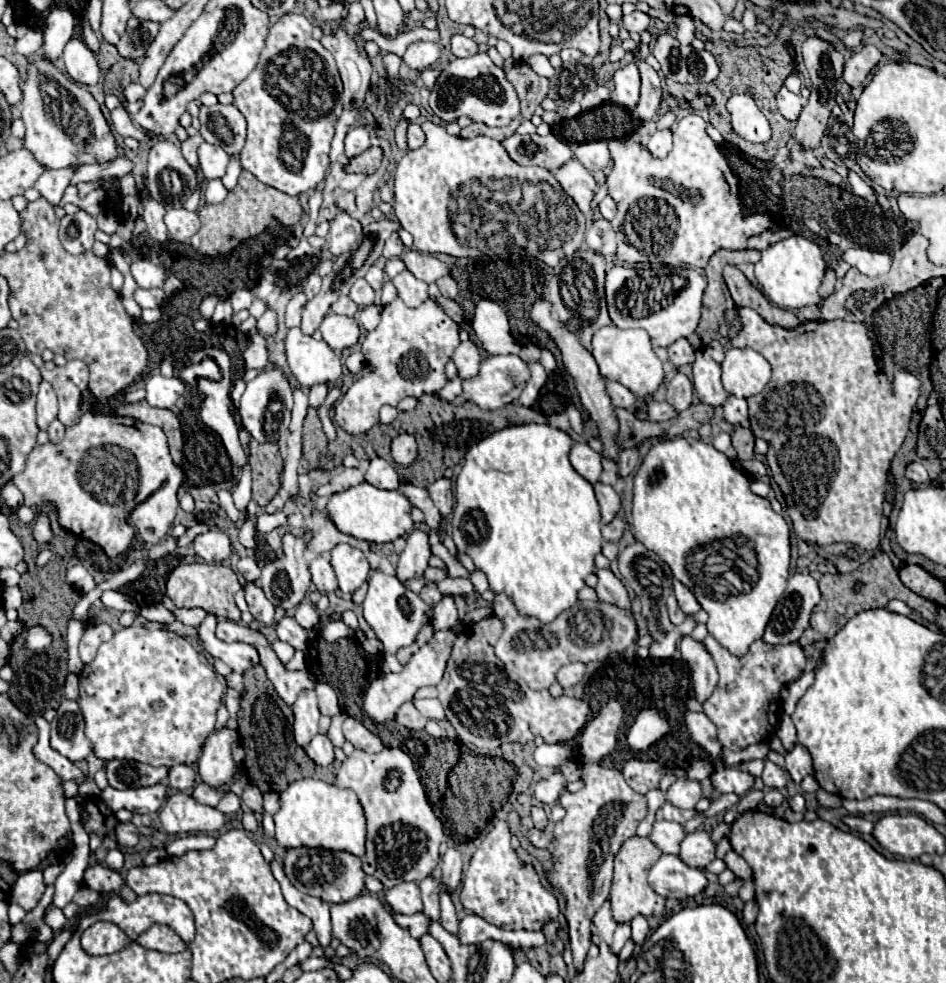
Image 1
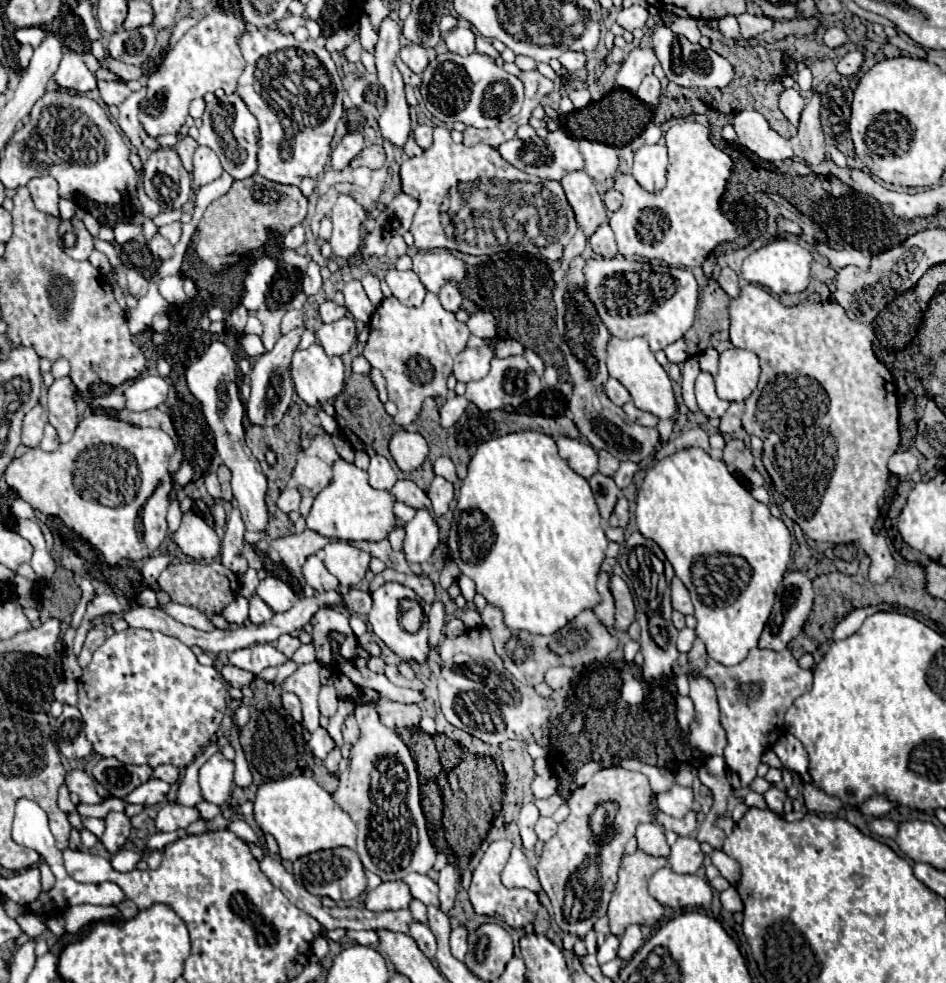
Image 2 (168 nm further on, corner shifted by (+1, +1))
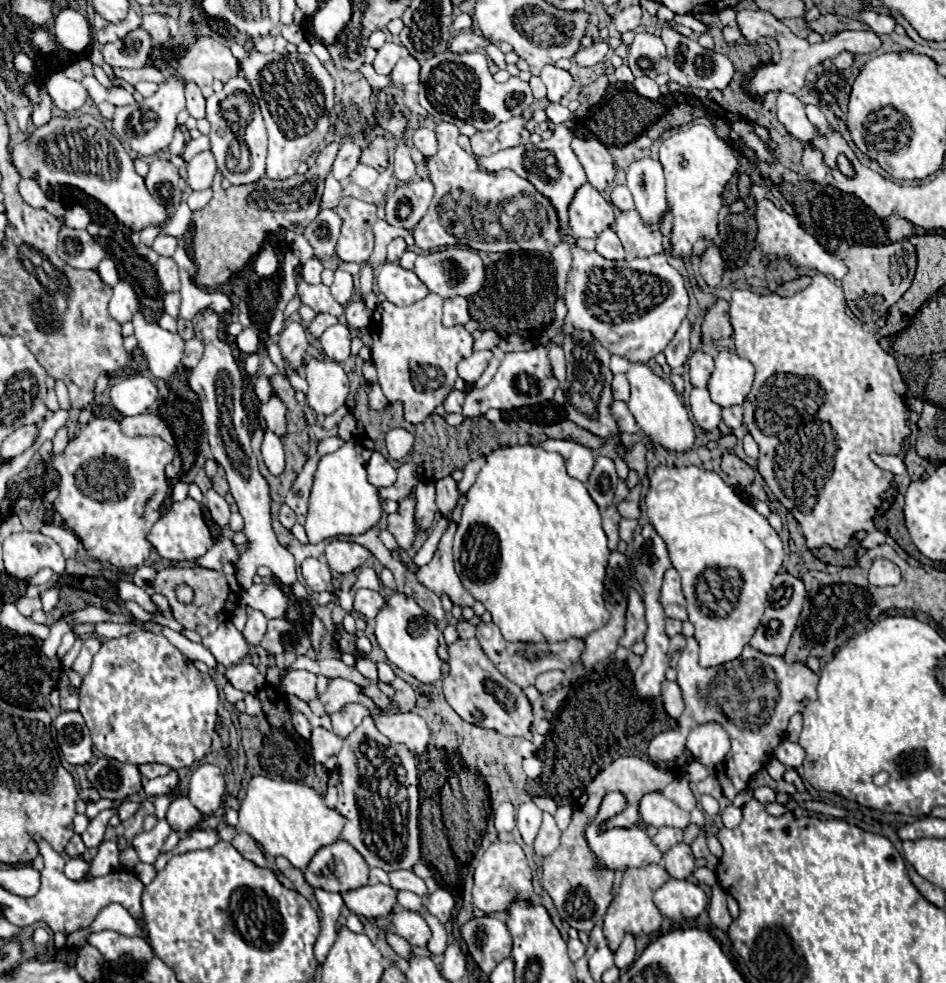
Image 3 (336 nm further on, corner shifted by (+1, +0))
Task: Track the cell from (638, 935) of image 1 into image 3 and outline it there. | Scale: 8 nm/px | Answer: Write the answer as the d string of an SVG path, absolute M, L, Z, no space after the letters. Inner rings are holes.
M626 935L622 945L616 951L616 967L628 967L636 957L636 945L634 945L634 935Z

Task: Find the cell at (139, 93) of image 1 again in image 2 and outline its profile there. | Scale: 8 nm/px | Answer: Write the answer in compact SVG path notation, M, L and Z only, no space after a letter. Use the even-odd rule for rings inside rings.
M98 82L98 92L108 106L110 104L118 106L130 96L130 90L124 82Z

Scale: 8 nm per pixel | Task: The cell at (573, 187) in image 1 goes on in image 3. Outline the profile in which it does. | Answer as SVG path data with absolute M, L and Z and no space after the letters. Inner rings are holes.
M584 183L584 187L576 191L568 207L568 225L572 237L596 239L612 223L614 223L612 205L590 183Z

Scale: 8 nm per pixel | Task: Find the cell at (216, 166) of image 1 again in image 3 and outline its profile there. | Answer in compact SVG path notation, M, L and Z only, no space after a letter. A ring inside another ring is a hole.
M210 151L198 153L186 167L186 181L192 189L208 189L216 175L216 161Z

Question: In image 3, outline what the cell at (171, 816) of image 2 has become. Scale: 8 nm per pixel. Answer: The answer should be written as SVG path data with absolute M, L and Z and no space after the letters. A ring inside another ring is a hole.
M160 819L152 831L144 831L144 833L136 835L132 845L134 845L140 861L154 863L158 853L160 853L160 849L162 849L162 845L164 845L164 841L166 841L166 837L170 833L172 833L170 823L166 819Z

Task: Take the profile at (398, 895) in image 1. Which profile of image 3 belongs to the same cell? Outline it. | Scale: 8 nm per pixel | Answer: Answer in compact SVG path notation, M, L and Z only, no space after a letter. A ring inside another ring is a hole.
M364 885L354 891L346 891L344 903L346 907L362 917L386 917L392 913L396 905L398 891L390 885Z

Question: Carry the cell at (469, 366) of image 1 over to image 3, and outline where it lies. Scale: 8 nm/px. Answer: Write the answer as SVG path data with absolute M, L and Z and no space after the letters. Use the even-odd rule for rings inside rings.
M476 351L476 353L472 353L470 357L466 357L458 363L458 375L468 385L474 385L478 381L478 377L484 373L490 359L492 359L490 351Z

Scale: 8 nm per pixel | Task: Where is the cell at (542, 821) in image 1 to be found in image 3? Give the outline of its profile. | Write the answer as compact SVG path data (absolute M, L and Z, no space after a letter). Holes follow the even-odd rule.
M544 813L544 823L540 827L540 833L534 841L534 851L538 857L546 857L550 855L556 847L558 847L558 841L560 841L560 829L554 821L554 817L550 813Z

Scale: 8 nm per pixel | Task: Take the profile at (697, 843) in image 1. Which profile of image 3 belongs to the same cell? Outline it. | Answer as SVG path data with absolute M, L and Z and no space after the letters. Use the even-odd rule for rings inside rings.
M678 843L664 857L664 867L674 879L688 879L696 867L694 853L688 843Z

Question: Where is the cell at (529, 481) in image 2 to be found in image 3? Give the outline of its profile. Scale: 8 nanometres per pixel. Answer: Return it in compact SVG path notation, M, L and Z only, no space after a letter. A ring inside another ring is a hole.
M502 445L494 449L488 457L484 467L480 469L476 483L470 487L466 495L466 503L462 507L462 519L458 523L456 535L454 535L454 563L456 573L460 575L464 587L474 595L476 601L480 601L490 613L492 621L500 627L504 639L508 641L532 641L532 643L552 643L552 641L564 641L568 637L586 637L594 629L602 627L608 621L608 609L604 607L602 591L604 591L604 575L608 565L608 547L606 547L606 535L602 531L602 519L596 503L588 495L582 481L572 479L566 473L562 455L544 451L538 445Z

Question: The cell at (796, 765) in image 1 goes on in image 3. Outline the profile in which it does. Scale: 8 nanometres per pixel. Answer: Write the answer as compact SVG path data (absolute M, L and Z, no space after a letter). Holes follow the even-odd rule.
M784 739L784 741L780 741L780 745L774 751L774 759L778 759L786 767L800 769L802 761L804 761L804 749L798 743Z

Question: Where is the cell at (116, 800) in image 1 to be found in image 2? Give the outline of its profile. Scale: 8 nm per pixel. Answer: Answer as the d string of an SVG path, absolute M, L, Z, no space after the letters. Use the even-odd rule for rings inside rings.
M150 778L148 782L140 784L134 792L130 792L124 800L130 802L130 804L146 804L146 806L154 806L154 804L166 800L168 790L170 790L170 784L168 784L168 782Z

